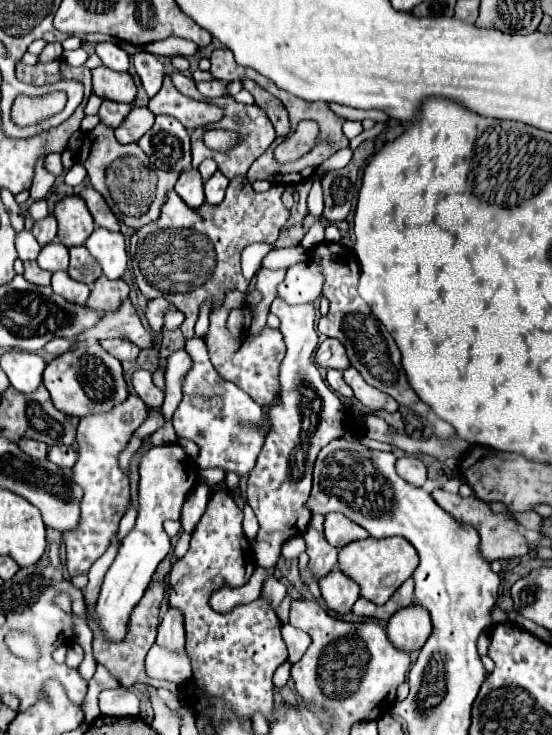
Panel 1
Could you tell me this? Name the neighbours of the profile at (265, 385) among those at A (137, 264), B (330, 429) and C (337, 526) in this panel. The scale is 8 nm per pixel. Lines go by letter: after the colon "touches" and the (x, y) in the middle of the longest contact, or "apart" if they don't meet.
A: touches (232, 289)
B: touches (279, 366)
C: apart

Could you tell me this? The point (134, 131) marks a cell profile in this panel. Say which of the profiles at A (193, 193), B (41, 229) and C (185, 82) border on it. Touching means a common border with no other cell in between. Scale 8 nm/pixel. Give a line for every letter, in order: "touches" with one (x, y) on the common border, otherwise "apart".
A: apart
B: apart
C: apart

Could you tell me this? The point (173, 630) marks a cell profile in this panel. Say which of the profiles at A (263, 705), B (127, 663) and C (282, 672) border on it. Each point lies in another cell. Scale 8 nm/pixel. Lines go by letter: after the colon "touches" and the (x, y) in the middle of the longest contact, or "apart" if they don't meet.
A: touches (182, 622)
B: touches (156, 631)
C: apart

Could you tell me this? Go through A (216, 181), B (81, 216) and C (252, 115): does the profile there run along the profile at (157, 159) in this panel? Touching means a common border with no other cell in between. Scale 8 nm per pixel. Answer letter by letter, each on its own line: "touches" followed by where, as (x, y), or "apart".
A: apart
B: apart
C: touches (190, 149)

